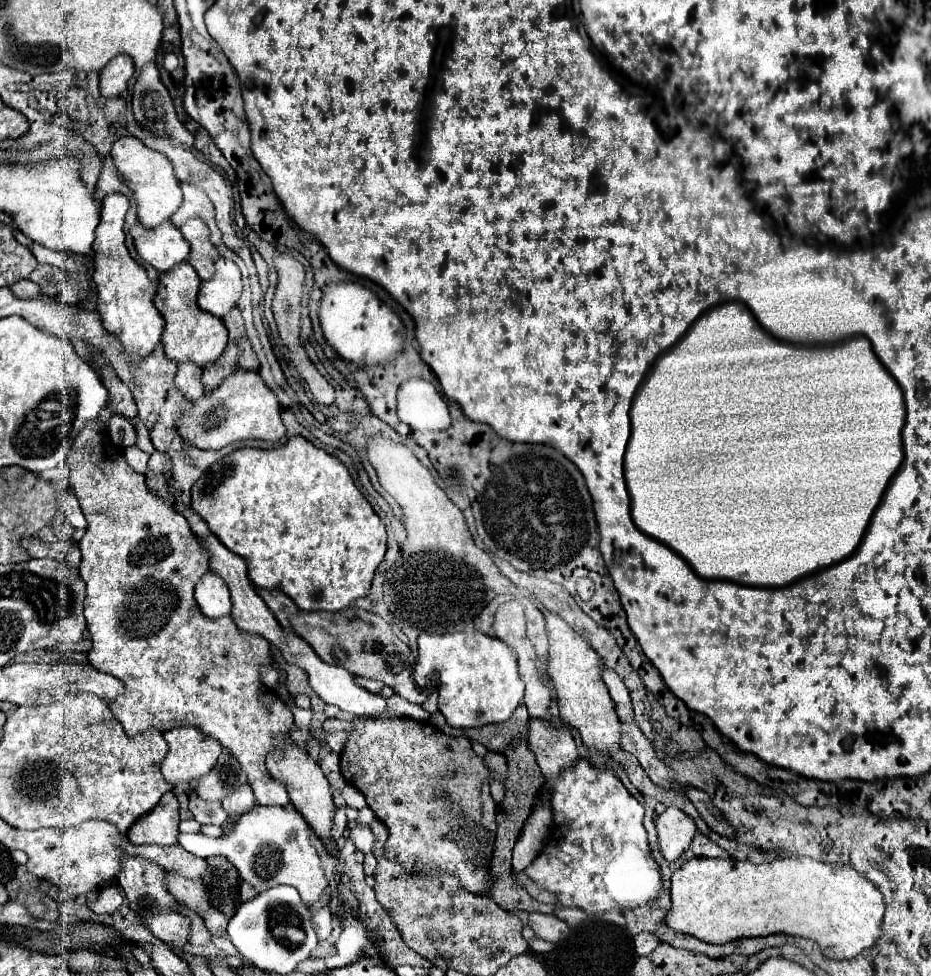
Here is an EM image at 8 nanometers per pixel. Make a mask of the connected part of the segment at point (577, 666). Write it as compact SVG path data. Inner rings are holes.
M545 609L547 637L549 637L549 657L547 657L547 675L553 683L559 703L559 715L569 725L581 733L585 747L609 753L619 747L621 723L615 713L615 705L609 697L607 687L601 683L601 657L587 645L559 615L551 615Z

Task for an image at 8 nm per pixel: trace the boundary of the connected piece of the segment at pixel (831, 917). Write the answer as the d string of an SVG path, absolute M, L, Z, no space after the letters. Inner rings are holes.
M693 857L685 861L671 877L673 907L667 913L667 925L673 931L687 933L705 943L723 945L743 937L765 935L793 935L819 943L825 957L851 959L865 949L871 949L881 933L881 919L885 913L883 895L879 889L863 879L855 869L835 863L819 863L809 857L777 857L759 865L735 859Z

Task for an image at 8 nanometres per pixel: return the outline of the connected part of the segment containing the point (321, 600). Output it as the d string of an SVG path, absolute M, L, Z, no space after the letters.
M291 437L287 441L287 445L283 447L277 447L277 449L269 449L269 451L263 451L263 449L251 449L251 447L245 447L245 449L237 449L229 455L225 455L223 459L219 459L215 465L209 467L207 473L203 473L199 477L199 481L195 483L193 491L191 491L191 509L195 513L199 513L211 533L229 549L233 551L235 555L243 557L245 563L247 563L247 571L249 571L249 579L257 585L257 587L263 587L263 589L277 589L281 593L285 593L287 597L291 597L295 601L295 605L303 611L343 611L347 609L351 603L355 603L357 599L365 597L371 589L371 581L373 581L373 575L379 567L379 563L383 561L385 557L385 543L387 543L387 533L385 533L385 523L375 515L373 507L369 505L369 501L363 497L363 493L355 487L347 467L335 459L333 455L329 455L327 451L311 445L305 437Z

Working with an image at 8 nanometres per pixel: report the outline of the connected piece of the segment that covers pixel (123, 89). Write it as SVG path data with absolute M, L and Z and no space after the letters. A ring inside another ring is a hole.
M117 55L103 67L101 75L101 93L103 97L125 97L127 95L127 81L133 75L133 59L129 55Z

